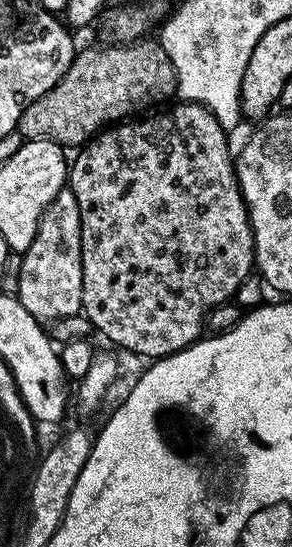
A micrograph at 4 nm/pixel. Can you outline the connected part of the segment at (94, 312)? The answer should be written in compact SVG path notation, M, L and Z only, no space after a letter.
M171 103L153 114L130 118L125 122L103 128L93 140L77 149L78 157L75 160L73 157L68 168L68 188L76 194L76 202L80 206L84 270L82 312L90 319L91 329L95 333L103 332L115 344L113 345L115 349L123 348L126 352L135 352L138 356L150 356L149 358L171 356L174 352L184 350L189 344L196 343L203 335L202 328L204 330L208 313L231 303L235 299L233 296L237 294L238 287L249 278L250 272L252 276L255 271L254 235L250 215L238 185L236 156L233 151L230 153L227 129L222 128L220 122L216 122L216 118L203 104L177 103Z

